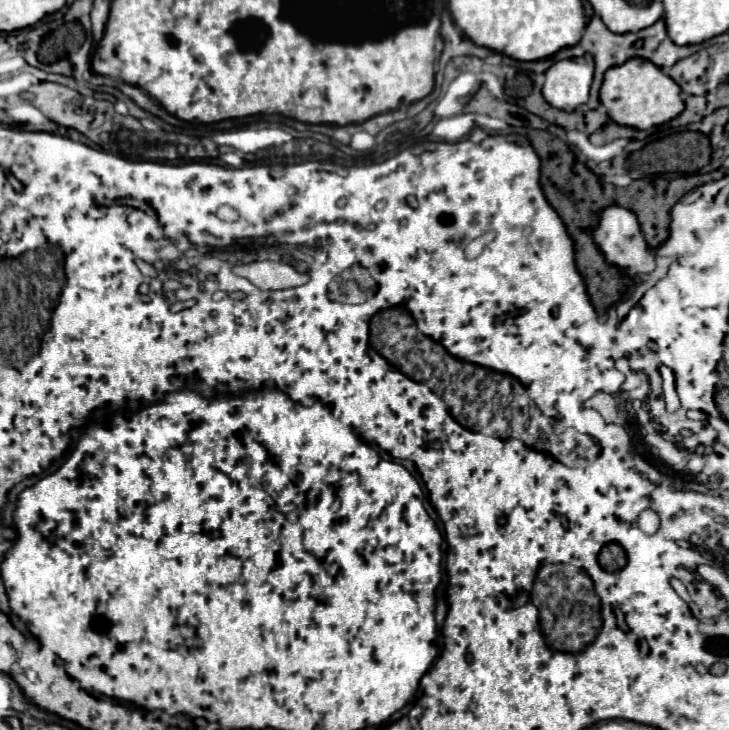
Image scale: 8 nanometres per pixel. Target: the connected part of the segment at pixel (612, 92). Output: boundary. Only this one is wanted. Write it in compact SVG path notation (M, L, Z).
M630 58L620 66L608 68L600 88L600 102L614 122L640 130L670 122L684 110L684 102L680 100L680 86L656 64L644 58Z

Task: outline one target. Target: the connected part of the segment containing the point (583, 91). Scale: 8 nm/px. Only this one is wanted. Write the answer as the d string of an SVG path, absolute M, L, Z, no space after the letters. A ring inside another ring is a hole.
M586 54L584 58L554 62L546 70L542 94L554 108L570 112L588 100L592 74L594 58L590 54Z

